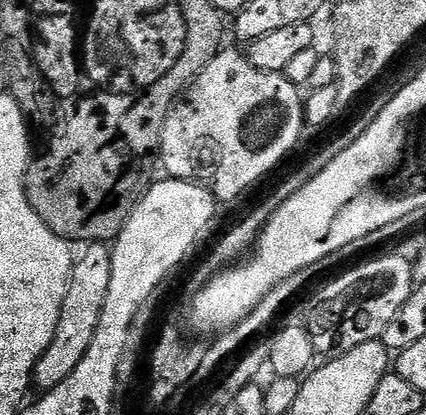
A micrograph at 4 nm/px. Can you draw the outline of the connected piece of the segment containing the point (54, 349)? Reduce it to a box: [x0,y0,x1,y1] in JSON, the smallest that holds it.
[32,242,112,390]

